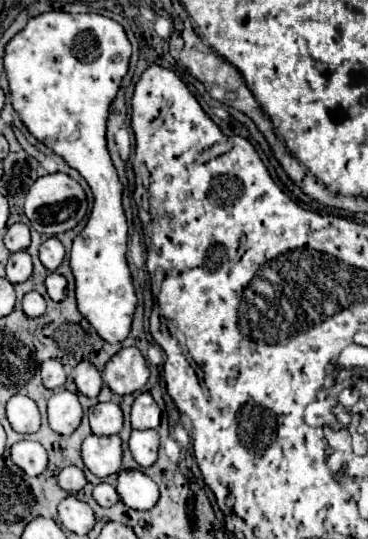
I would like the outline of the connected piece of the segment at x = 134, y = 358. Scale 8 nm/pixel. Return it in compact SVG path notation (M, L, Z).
M124 347L106 363L102 377L116 395L128 395L146 385L150 369L136 347Z

